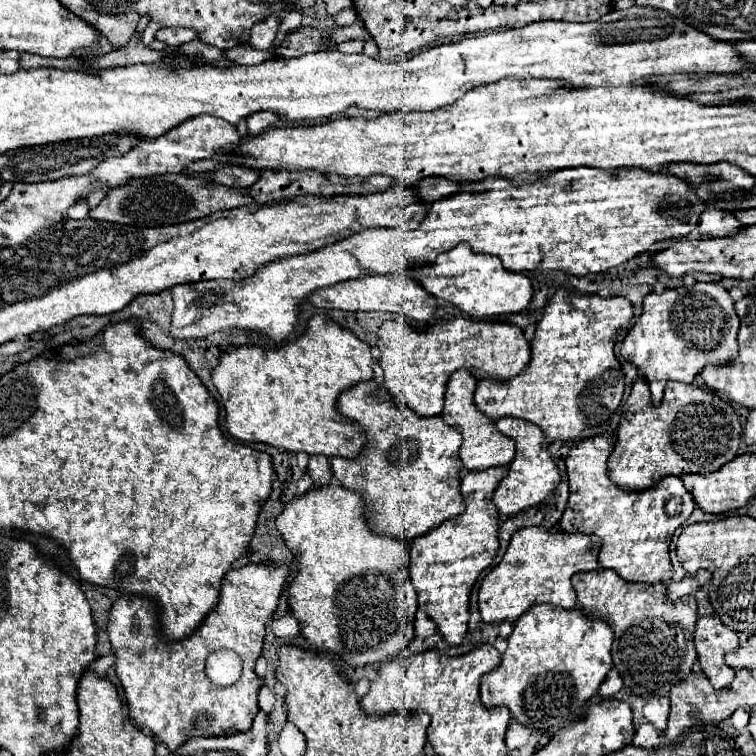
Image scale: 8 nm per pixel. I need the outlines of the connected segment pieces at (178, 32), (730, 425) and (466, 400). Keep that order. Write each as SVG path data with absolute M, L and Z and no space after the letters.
M166 27L166 29L160 29L156 33L156 39L164 41L168 47L176 47L176 45L182 45L182 43L188 43L192 39L196 39L198 33L196 31L190 31L190 29L174 29L174 27Z
M640 377L634 381L632 393L622 407L622 419L616 431L616 445L612 455L608 457L608 477L614 481L616 487L624 491L644 491L654 487L666 475L684 475L684 473L710 475L712 471L718 471L724 463L736 457L740 445L740 431L742 431L740 421L732 405L726 399L708 393L708 389L670 381L666 385L666 393L660 407L654 407L650 403L648 383L646 379Z
M456 371L450 381L448 381L448 389L446 389L446 397L444 397L444 409L442 409L442 421L450 427L454 427L456 431L460 431L462 435L462 447L460 447L460 461L464 465L464 471L482 471L482 469L490 469L490 467L506 467L512 459L514 459L514 441L506 435L502 435L496 429L496 423L492 419L488 419L486 415L482 415L480 411L476 411L474 407L474 389L476 389L476 379L472 379L472 375L468 371Z

